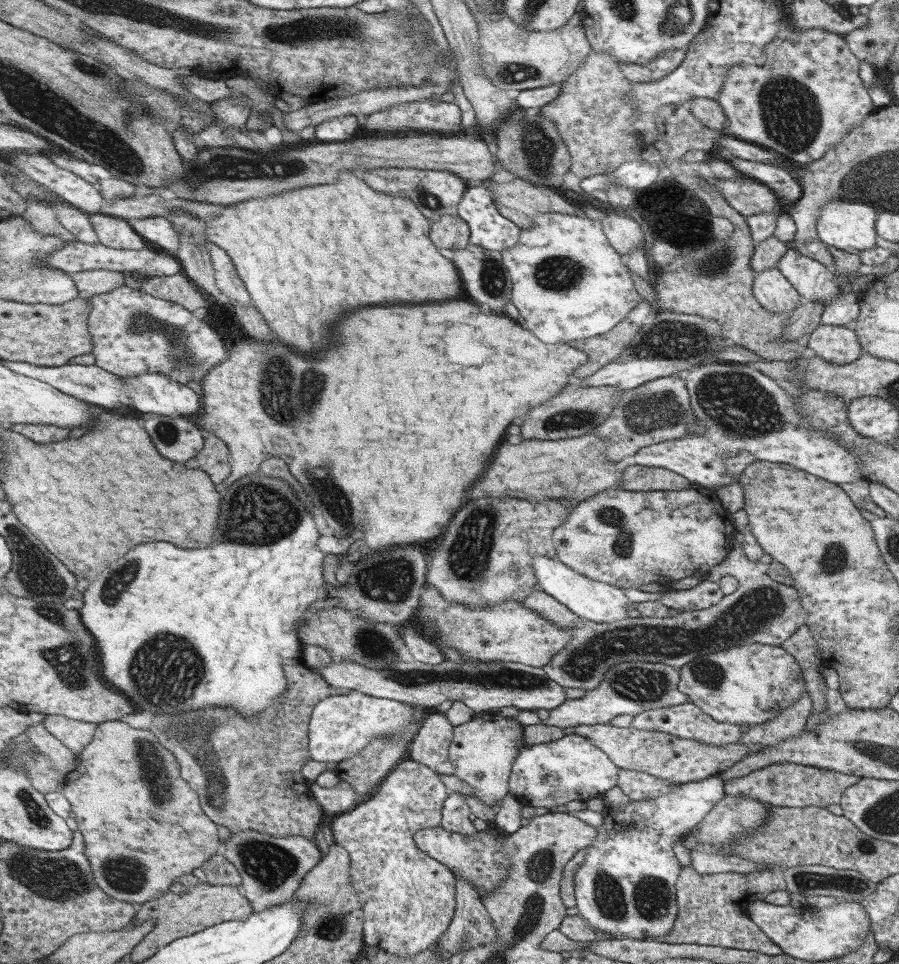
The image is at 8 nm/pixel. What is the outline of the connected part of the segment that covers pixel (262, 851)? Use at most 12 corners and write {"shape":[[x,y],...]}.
{"shape":[[231,832],[223,856],[255,912],[289,902],[321,860],[309,836]]}

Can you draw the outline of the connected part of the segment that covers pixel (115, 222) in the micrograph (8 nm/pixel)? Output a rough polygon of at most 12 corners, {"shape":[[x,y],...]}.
{"shape":[[95,214],[99,244],[145,250],[143,236],[127,218]]}

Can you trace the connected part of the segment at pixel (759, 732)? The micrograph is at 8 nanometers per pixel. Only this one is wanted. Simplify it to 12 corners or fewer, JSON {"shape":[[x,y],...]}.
{"shape":[[805,692],[777,718],[739,738],[749,754],[799,736],[811,710]]}

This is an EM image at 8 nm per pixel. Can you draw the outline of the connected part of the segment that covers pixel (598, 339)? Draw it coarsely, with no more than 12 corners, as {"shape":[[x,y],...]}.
{"shape":[[651,304],[633,306],[611,330],[567,346],[587,356],[571,372],[591,376],[617,360],[641,330]]}

